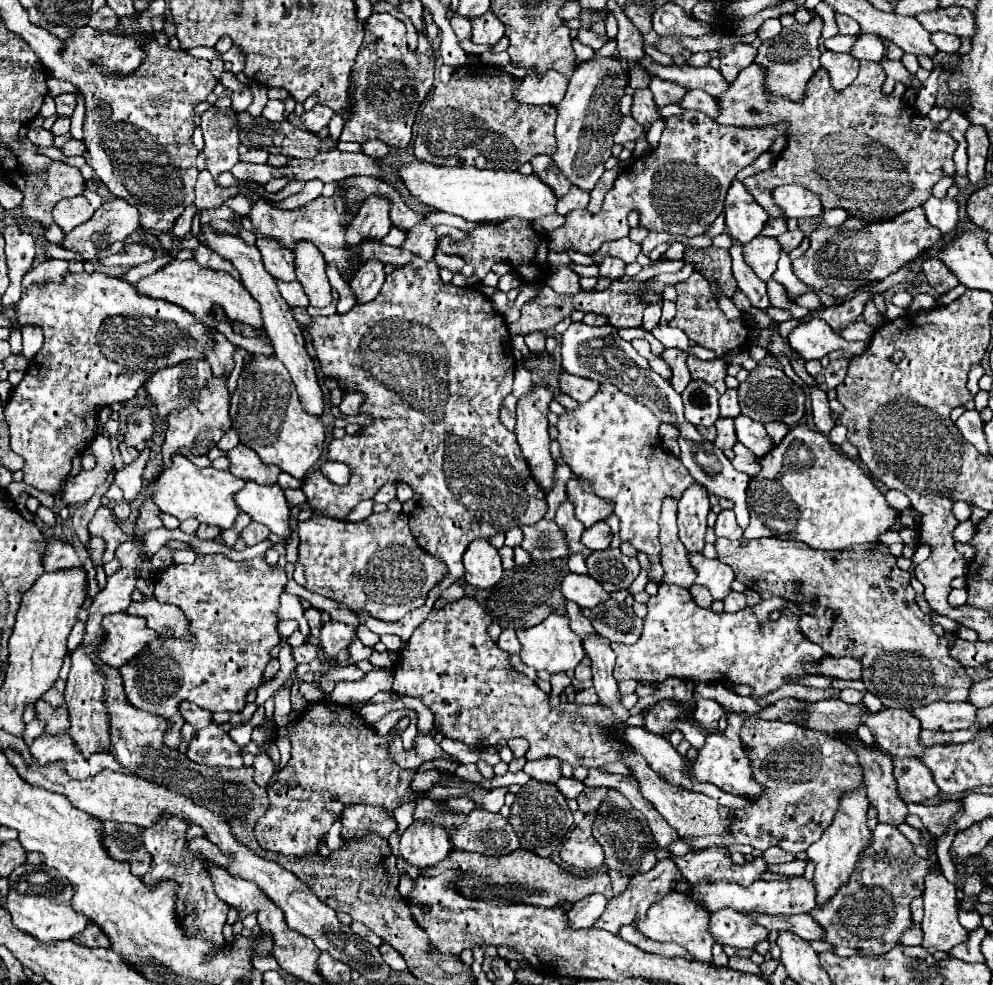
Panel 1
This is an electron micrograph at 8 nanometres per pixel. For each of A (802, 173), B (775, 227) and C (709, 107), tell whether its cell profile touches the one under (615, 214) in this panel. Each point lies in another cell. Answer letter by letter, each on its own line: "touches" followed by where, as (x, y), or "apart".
A: touches (743, 127)
B: apart
C: touches (701, 111)

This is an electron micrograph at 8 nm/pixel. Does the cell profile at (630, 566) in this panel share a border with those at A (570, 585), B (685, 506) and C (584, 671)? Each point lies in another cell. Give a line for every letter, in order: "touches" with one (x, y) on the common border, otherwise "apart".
A: touches (599, 582)
B: apart
C: apart

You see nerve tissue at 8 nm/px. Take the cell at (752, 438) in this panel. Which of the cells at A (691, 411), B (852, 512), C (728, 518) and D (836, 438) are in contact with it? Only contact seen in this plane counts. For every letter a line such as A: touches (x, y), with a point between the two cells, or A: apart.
A: apart
B: touches (766, 453)
C: apart
D: apart

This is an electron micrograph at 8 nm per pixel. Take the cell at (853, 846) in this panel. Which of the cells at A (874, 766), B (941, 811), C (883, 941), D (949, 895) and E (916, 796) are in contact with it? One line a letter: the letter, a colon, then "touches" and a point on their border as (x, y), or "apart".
A: touches (866, 795)
B: apart
C: touches (850, 875)
D: apart
E: apart

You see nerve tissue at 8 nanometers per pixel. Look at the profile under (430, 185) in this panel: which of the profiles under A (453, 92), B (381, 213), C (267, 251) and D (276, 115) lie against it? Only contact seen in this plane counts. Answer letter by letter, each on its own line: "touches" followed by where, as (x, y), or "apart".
A: touches (467, 166)
B: apart
C: apart
D: apart

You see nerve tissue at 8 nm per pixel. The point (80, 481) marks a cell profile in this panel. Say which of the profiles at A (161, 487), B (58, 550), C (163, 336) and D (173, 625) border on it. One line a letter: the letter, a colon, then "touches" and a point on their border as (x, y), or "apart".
A: apart
B: apart
C: touches (63, 486)
D: apart

